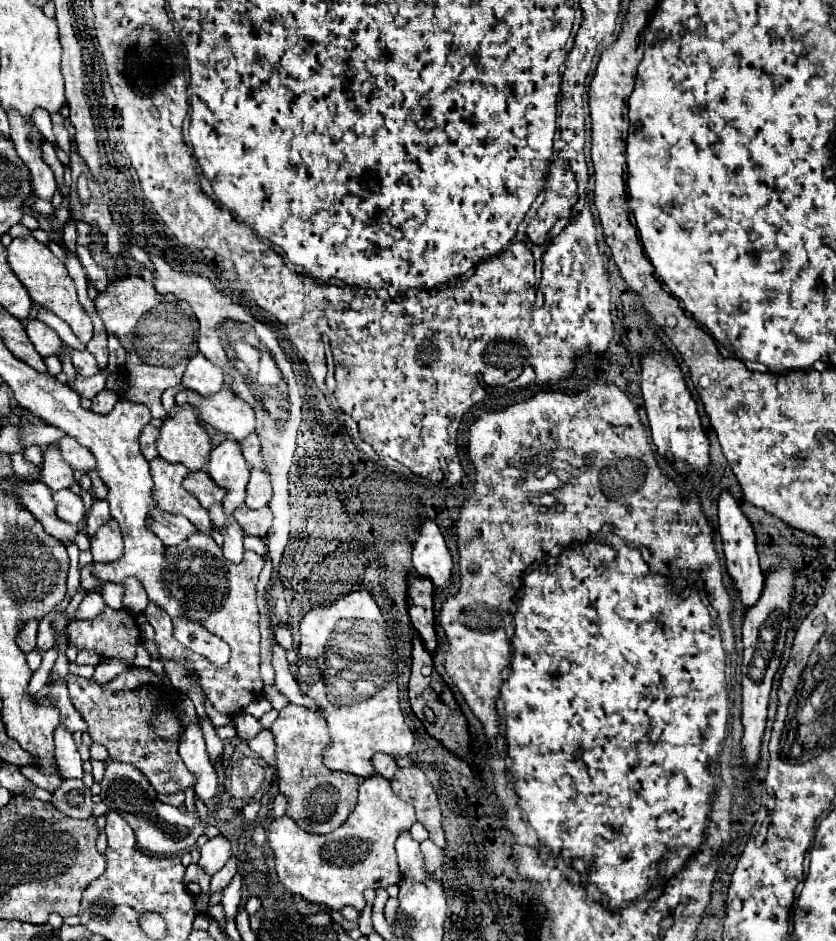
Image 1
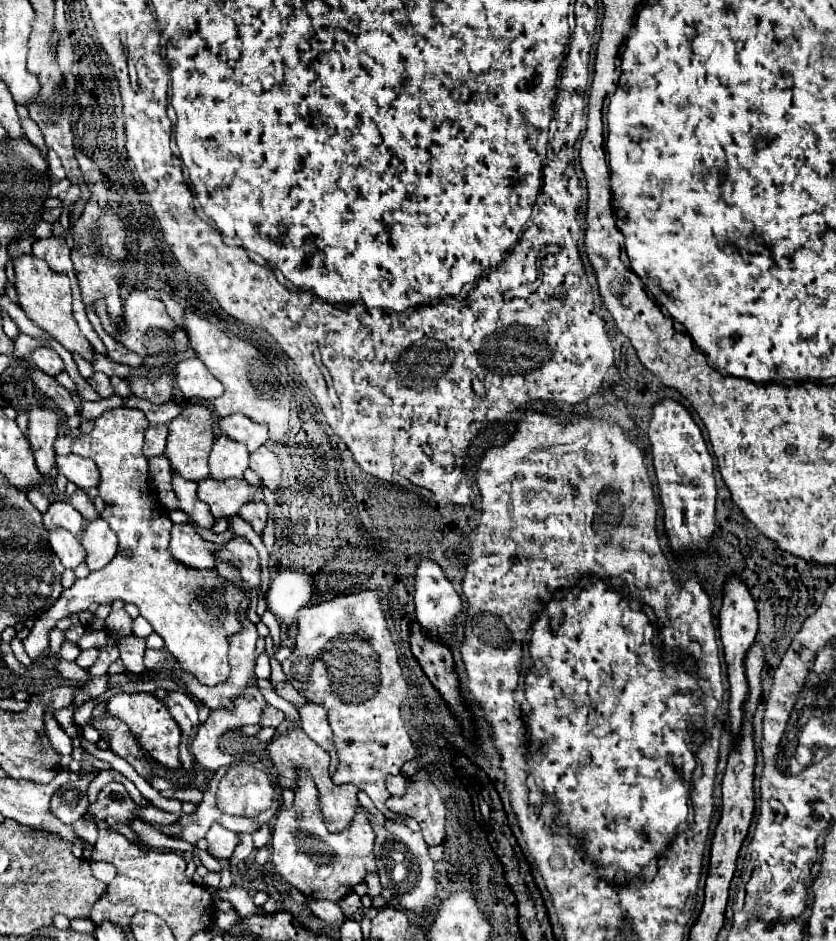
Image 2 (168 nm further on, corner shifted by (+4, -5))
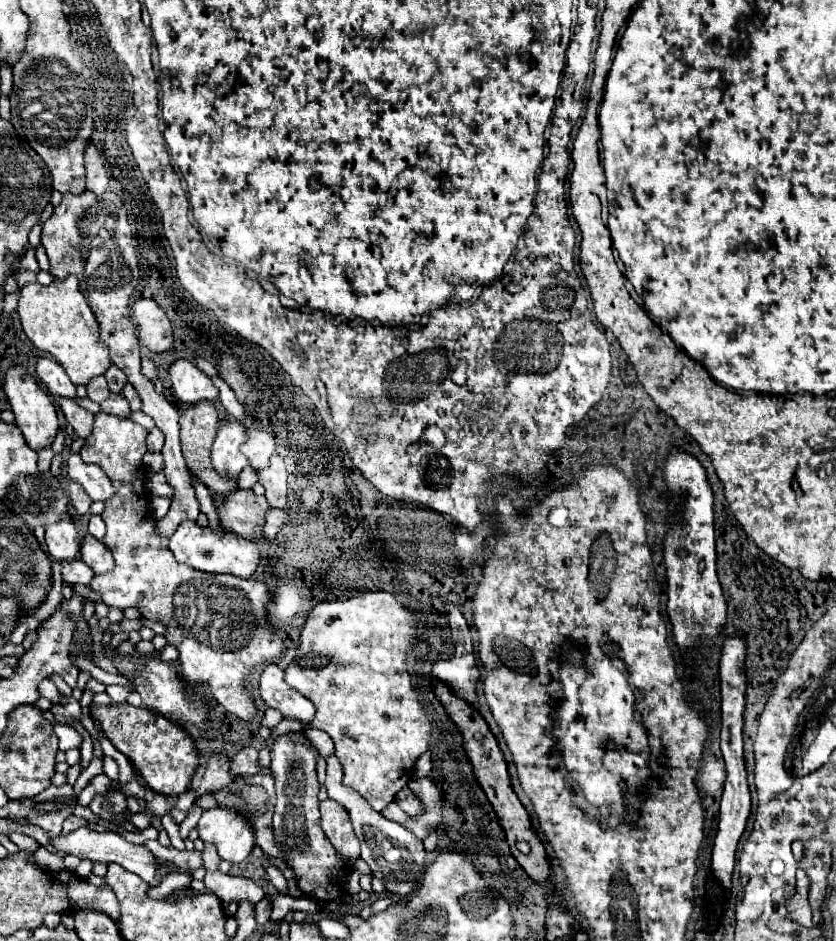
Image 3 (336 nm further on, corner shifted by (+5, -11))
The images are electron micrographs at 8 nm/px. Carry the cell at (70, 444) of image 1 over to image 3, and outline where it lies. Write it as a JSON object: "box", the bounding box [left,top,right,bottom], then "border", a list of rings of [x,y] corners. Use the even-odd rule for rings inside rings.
{"box":[67,454,115,500],"border":[[[79,454],[69,456],[67,476],[69,476],[69,480],[81,484],[91,500],[107,500],[115,492],[111,486],[111,480],[105,476],[105,472],[97,464],[83,462]]]}

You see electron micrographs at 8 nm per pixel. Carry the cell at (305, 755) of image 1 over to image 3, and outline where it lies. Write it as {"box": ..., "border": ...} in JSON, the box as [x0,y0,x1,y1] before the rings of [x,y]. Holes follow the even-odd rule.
{"box":[321,798,359,864],"border":[[[327,798],[321,802],[321,828],[331,840],[331,844],[341,852],[347,864],[359,858],[359,838],[353,832],[353,824],[349,820],[349,812],[337,804],[335,800]]]}

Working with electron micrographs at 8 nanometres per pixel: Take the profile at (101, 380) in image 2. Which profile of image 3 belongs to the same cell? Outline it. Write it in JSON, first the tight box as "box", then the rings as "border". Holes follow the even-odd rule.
{"box":[101,392,129,418],"border":[[[111,392],[109,398],[105,402],[101,402],[101,412],[107,412],[107,414],[115,414],[115,416],[121,416],[121,418],[129,418],[129,404],[127,400],[121,396],[121,394],[115,394]]]}

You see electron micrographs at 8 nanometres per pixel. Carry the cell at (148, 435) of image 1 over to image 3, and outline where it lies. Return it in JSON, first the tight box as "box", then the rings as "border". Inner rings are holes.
{"box":[147,428,163,452],"border":[[[153,428],[153,430],[147,434],[147,450],[149,450],[149,452],[161,452],[161,448],[163,448],[161,430],[159,430],[159,428]]]}

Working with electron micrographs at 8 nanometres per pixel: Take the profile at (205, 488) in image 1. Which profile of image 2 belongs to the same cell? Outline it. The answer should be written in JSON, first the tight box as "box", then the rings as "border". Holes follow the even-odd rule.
{"box":[198,478,254,518],"border":[[[206,478],[198,484],[198,498],[212,508],[214,518],[230,518],[240,512],[244,504],[248,504],[254,496],[254,486],[246,480],[230,478],[226,482],[218,482],[214,478]]]}

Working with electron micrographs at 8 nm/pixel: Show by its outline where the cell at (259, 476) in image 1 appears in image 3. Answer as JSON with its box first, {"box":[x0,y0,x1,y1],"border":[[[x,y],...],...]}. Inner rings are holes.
{"box":[237,466,257,488],"border":[[[247,466],[247,468],[241,472],[241,476],[237,478],[239,488],[253,488],[255,482],[257,482],[257,474],[255,474],[255,470],[253,470],[251,466]]]}

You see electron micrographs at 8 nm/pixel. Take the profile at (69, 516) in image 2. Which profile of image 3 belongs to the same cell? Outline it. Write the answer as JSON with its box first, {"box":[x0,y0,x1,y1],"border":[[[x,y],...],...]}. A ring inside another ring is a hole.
{"box":[45,518,79,560],"border":[[[61,518],[59,522],[49,524],[45,528],[45,542],[53,560],[75,558],[79,554],[77,528],[71,518]]]}

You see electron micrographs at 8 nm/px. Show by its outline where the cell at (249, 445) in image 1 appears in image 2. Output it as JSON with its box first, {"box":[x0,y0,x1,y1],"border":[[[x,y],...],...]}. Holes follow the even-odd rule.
{"box":[250,446,282,492],"border":[[[262,446],[254,454],[250,454],[250,468],[260,476],[260,480],[272,492],[276,492],[280,488],[280,482],[282,482],[282,466],[280,466],[276,454],[268,446]]]}

